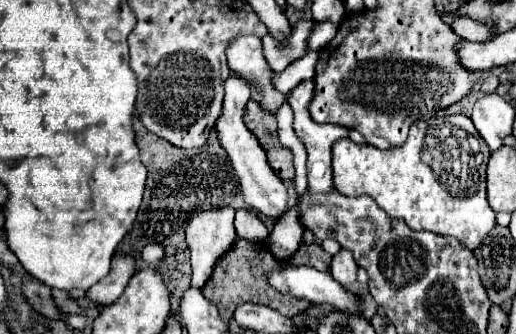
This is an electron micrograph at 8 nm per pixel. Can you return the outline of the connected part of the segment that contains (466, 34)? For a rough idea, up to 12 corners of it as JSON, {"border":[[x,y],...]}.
{"border":[[457,18],[455,34],[471,42],[485,42],[491,36],[489,24]]}

